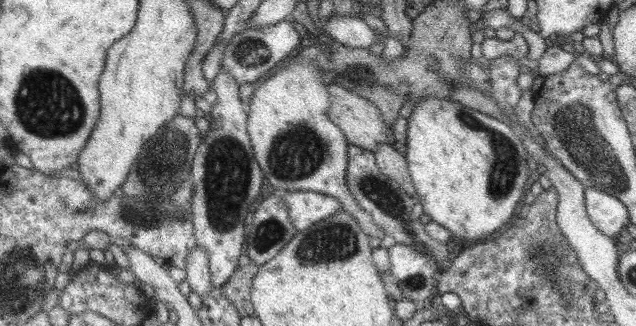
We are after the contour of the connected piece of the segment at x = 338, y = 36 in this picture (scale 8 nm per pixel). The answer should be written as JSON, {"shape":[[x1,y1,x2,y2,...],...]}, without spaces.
{"shape":[[330,16,325,25,325,35,342,46,352,49,369,49,377,43,379,35,361,18,335,18]]}

